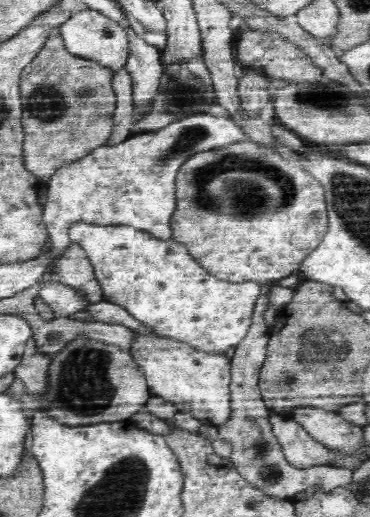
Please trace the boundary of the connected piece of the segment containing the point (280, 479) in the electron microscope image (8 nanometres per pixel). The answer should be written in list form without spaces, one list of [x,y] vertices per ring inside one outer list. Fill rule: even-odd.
[[[276,282],[261,284],[261,292],[253,309],[253,320],[248,333],[236,345],[235,351],[232,351],[229,385],[232,397],[231,417],[215,428],[220,440],[232,444],[233,451],[230,458],[238,473],[270,498],[286,500],[294,498],[296,494],[311,487],[318,487],[326,492],[347,487],[352,481],[354,469],[337,468],[332,465],[316,465],[304,469],[294,467],[285,458],[281,445],[273,434],[269,422],[270,409],[267,408],[266,401],[259,390],[259,375],[267,354],[267,343],[271,338],[269,327],[264,320],[264,311],[270,304],[270,296],[268,296],[270,289],[275,285]]]

